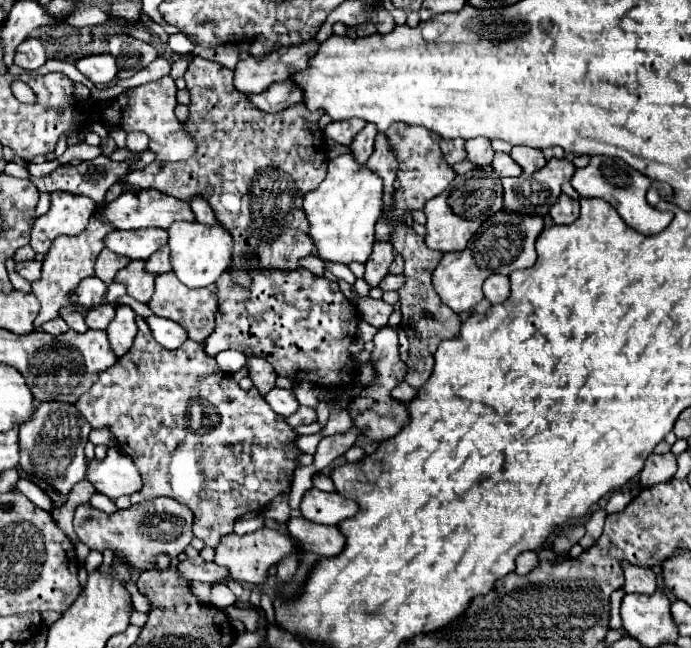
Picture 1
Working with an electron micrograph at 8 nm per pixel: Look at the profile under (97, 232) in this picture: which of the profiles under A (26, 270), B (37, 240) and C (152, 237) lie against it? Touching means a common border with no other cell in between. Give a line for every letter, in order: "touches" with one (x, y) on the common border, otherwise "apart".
A: touches (40, 275)
B: touches (68, 235)
C: touches (105, 236)

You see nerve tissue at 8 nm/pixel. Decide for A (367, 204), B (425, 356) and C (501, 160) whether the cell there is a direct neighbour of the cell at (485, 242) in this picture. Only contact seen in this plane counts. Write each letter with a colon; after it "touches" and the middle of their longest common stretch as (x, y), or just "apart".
A: apart
B: touches (437, 292)
C: apart

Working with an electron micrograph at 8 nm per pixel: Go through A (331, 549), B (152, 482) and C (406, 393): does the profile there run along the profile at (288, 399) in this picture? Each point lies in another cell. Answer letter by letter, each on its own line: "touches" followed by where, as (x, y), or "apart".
A: apart
B: touches (273, 409)
C: apart

